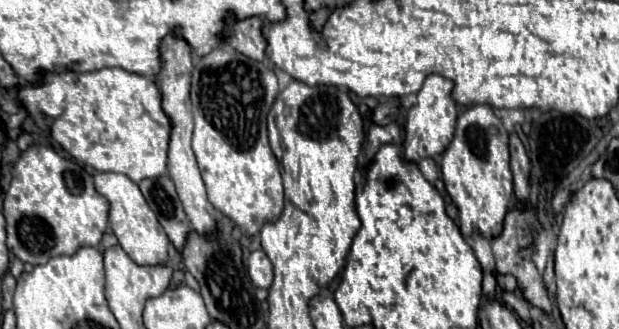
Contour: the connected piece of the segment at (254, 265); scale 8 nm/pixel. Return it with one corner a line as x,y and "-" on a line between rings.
252,251
252,255
248,257
248,273
256,287
268,289
272,285
272,263
264,251

